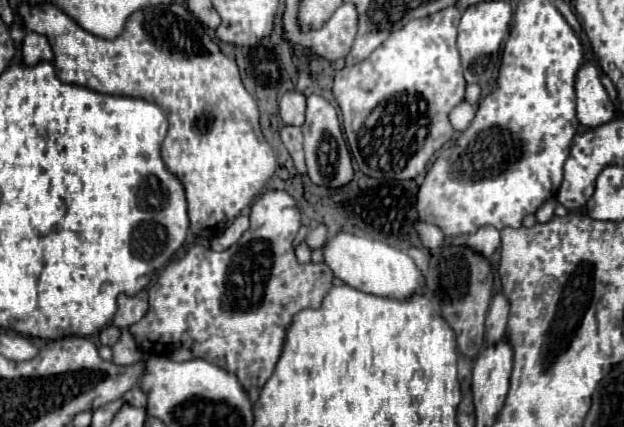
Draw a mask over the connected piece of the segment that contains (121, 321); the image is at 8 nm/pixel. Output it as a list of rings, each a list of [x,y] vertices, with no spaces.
[[[145,292],[135,294],[135,296],[125,296],[125,294],[121,294],[121,296],[117,298],[117,314],[115,314],[115,318],[113,318],[113,324],[115,324],[117,328],[129,328],[131,324],[139,322],[139,320],[145,316],[147,308],[149,308],[149,304],[147,304]]]

